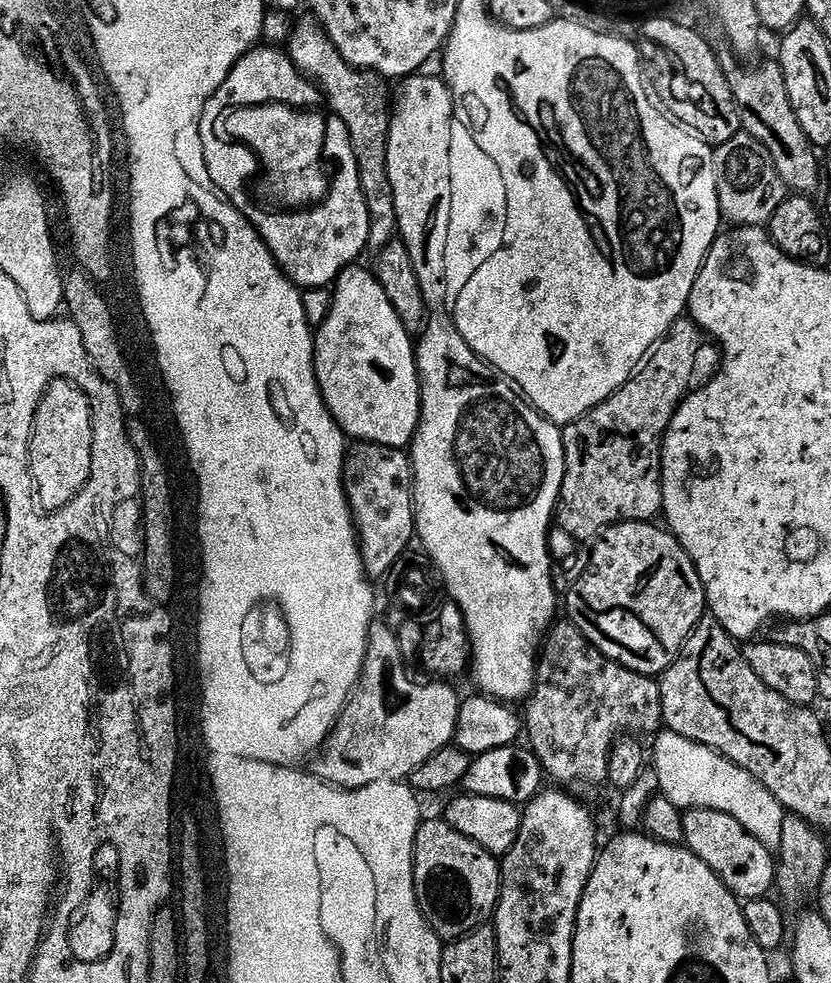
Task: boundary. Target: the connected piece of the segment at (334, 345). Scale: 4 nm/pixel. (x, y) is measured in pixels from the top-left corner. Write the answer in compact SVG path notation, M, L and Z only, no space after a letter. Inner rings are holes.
M351 265L339 274L332 310L317 329L320 381L328 394L329 411L334 419L342 420L347 437L375 436L380 444L402 438L410 444L421 410L416 344L379 279L360 267Z

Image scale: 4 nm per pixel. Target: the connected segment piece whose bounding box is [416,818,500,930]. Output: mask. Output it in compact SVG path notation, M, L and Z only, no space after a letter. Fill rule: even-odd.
M440 818L423 821L417 836L416 849L418 857L426 858L421 861L430 866L430 879L442 880L450 888L473 888L468 894L468 916L462 920L466 930L474 930L493 917L500 900L500 864L494 854Z

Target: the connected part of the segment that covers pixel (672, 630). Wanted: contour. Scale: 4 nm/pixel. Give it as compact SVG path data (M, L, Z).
M626 521L606 528L597 537L599 540L590 560L583 567L582 576L574 588L576 594L566 600L567 615L595 647L628 669L651 678L663 675L668 667L681 661L685 647L690 652L702 650L707 637L703 633L693 633L704 618L708 602L695 557L671 531L654 524L651 521Z

